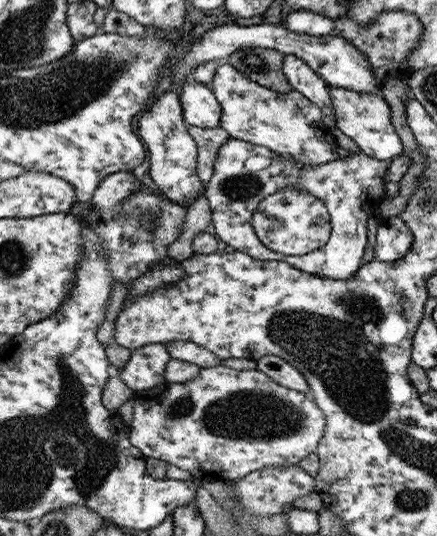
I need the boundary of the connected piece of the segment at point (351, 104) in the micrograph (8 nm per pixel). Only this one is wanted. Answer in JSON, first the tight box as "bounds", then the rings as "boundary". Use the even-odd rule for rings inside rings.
{"bounds":[331,86,405,161],"boundary":[[[332,86],[331,98],[336,127],[355,141],[362,154],[380,161],[391,161],[405,152],[402,139],[391,121],[391,106],[380,94],[360,93]]]}

